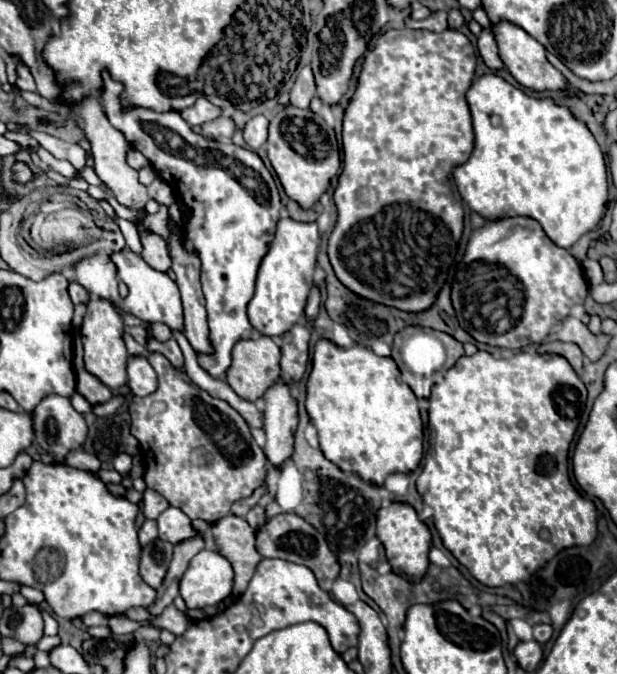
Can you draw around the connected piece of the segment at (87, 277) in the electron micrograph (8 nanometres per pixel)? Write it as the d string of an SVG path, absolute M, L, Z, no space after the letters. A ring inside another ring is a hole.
M98 253L94 257L74 263L72 281L80 283L90 293L96 293L102 299L108 299L114 307L118 307L120 295L118 295L116 265L112 263L108 253Z

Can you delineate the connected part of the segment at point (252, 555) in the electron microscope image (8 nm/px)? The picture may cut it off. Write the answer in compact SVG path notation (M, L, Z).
M226 515L212 523L212 547L224 555L234 567L234 595L242 595L248 579L252 579L256 565L260 563L260 553L254 547L254 529L236 515Z

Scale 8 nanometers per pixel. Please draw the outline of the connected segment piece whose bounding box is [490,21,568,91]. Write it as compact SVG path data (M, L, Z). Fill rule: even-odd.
M498 21L498 23L490 23L490 31L494 35L494 41L498 45L498 55L504 61L504 65L508 67L508 71L514 75L514 79L534 91L544 91L544 89L564 89L568 83L564 79L564 75L546 59L546 49L534 39L530 37L522 27L510 23L510 21Z

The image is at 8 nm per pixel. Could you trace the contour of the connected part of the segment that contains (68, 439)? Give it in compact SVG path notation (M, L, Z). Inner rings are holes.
M46 397L34 409L34 431L38 445L64 463L70 451L84 445L88 425L68 397Z

